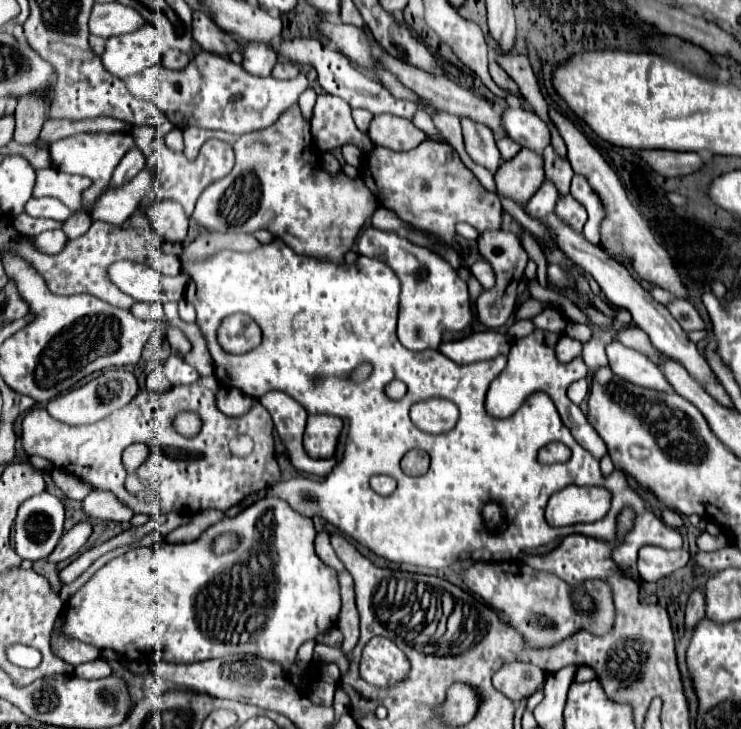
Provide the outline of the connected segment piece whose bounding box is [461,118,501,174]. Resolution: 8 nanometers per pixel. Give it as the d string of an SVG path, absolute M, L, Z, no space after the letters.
M461 118L461 126L463 126L465 148L471 160L475 164L485 166L491 174L495 174L497 168L501 166L501 154L497 152L493 132L487 126L479 126L467 118Z

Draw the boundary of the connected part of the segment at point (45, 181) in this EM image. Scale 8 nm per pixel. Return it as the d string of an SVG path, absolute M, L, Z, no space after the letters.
M53 168L36 171L36 183L33 193L59 199L71 211L81 208L81 194L91 186L91 180L85 176L73 176L65 172L55 172Z

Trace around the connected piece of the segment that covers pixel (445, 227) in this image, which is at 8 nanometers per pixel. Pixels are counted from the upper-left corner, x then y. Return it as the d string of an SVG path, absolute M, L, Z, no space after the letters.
M425 140L417 148L407 152L395 152L383 146L375 146L369 158L363 162L363 182L377 196L381 206L393 210L403 222L413 228L431 232L451 244L461 258L462 267L466 266L460 246L455 240L455 224L467 222L479 234L485 230L501 228L501 202L495 192L481 186L475 174L461 162L457 150L447 142Z

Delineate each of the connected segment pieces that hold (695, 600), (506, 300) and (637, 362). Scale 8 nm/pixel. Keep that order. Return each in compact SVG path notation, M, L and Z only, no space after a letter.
M699 588L699 590L691 592L687 608L685 608L685 628L687 628L687 632L691 632L695 628L695 624L703 618L705 618L705 598L703 598L703 590Z
M499 230L499 232L485 232L479 238L479 252L481 256L491 264L493 272L495 272L495 280L497 284L491 290L483 290L477 298L477 314L479 320L487 326L487 328L501 328L503 324L507 324L511 312L515 310L515 302L517 302L517 284L523 276L525 264L527 264L527 252L523 250L519 238L515 234L511 234L509 230Z
M619 342L607 346L609 368L623 380L631 384L639 384L645 388L655 388L659 392L671 392L671 384L667 384L659 366L655 366L647 356L641 352L627 348Z

